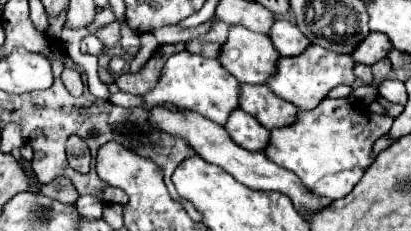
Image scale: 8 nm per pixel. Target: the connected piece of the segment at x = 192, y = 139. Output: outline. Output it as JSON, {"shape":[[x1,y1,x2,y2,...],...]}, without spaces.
{"shape":[[163,104,159,108,153,106,149,110,149,122,153,124,153,128,157,128,161,132,169,132,171,136,187,140,187,144,205,162,211,162,211,164,223,168,225,172,229,172,241,184,245,184,245,186,249,186,253,190,277,190,277,192,287,194,297,212,315,212,315,210,325,208,331,202,331,200,323,200,321,196,315,196,313,192,307,192,307,188,303,188,303,184,299,184,299,178,293,172,287,172,287,170,279,168,277,164,271,164,271,160,263,158,263,152,251,152,251,150,239,148,231,140,231,136,227,136,223,126,219,126,217,122,207,120,205,116,201,116,201,114,193,112,193,110,177,110,175,112,171,108,165,108]]}

